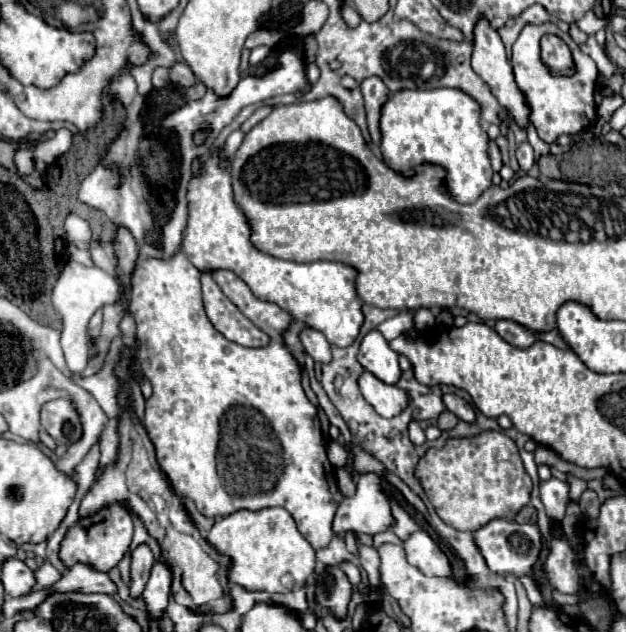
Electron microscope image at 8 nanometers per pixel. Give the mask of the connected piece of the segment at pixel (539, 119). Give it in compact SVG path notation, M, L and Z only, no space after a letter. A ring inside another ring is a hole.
M542 24L542 26L524 26L520 32L518 40L512 46L512 68L514 68L514 80L520 92L526 98L526 104L530 108L530 122L534 124L538 136L552 144L556 142L562 134L576 134L584 128L588 128L596 120L596 106L592 98L586 96L582 86L596 86L596 64L590 56L580 52L578 44L562 30L558 30L556 24ZM544 34L554 34L568 42L568 48L572 52L572 62L574 62L574 74L564 76L564 74L552 74L548 66L542 62L540 56L540 40Z

